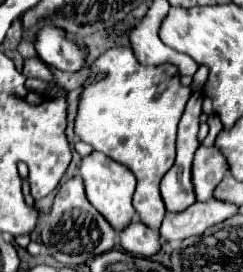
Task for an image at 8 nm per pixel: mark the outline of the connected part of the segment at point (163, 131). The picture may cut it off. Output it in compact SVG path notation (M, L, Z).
M113 46L93 60L89 78L101 72L107 76L83 86L75 116L75 136L135 174L137 190L133 194L133 208L143 224L157 230L165 216L159 182L175 162L177 124L191 98L191 90L181 86L177 66L143 66L131 46Z

